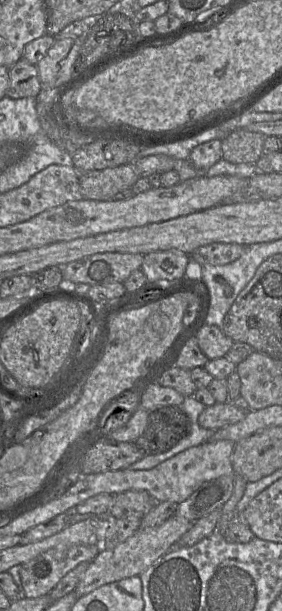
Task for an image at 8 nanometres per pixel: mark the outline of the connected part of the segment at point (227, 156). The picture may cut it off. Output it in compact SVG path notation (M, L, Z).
M236 129L224 136L222 159L233 164L256 163L263 155L265 135L247 129Z

